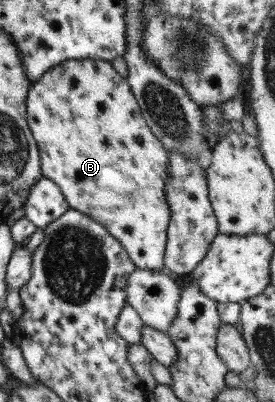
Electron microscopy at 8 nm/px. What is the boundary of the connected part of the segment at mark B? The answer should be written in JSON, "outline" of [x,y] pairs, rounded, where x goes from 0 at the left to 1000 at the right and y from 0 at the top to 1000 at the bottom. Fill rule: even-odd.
{"outline":[[[345,144],[229,149],[215,159],[167,172],[149,192],[102,214],[95,231],[95,306],[124,341],[138,383],[145,391],[145,423],[160,443],[200,453],[215,465],[247,515],[291,525],[302,535],[327,540],[342,552],[364,555],[407,585],[462,627],[469,644],[498,669],[585,672],[596,609],[604,607],[604,565],[615,555],[618,520],[596,483],[600,448],[611,433],[611,386],[589,356],[549,331],[516,296],[516,281],[498,261],[491,241],[473,229],[458,194],[425,184],[396,152]]]}

